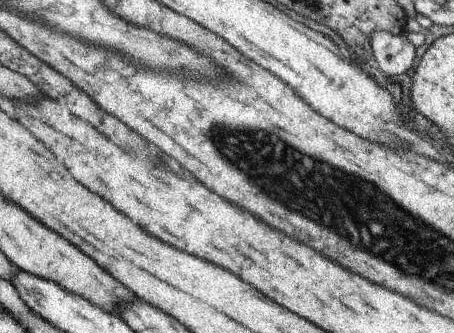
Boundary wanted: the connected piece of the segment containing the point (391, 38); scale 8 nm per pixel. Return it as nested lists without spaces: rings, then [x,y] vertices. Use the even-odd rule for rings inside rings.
[[[404,30],[403,34],[398,36],[378,31],[372,36],[373,58],[378,60],[380,68],[390,76],[406,72],[414,62],[417,48],[404,37],[407,32]]]

